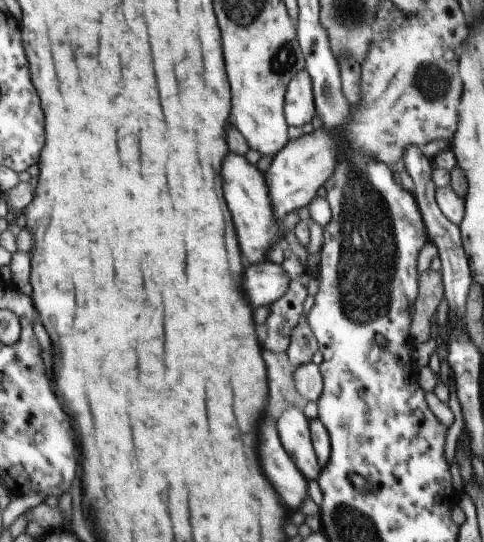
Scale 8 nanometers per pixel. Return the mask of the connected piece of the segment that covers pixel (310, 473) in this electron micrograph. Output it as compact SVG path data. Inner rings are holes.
M298 408L284 411L278 421L278 439L298 467L298 471L307 479L317 479L321 467L318 465L309 434L308 420Z

